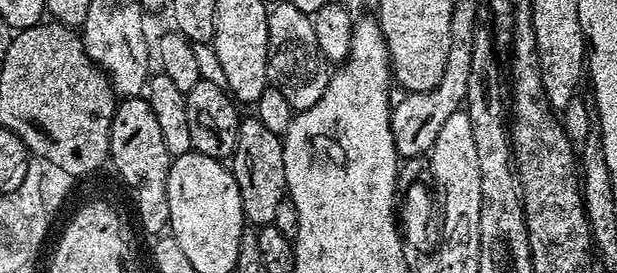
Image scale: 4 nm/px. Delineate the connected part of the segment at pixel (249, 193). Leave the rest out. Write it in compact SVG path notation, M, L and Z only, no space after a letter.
M255 117L245 118L240 124L238 141L230 160L230 170L238 185L238 193L242 197L244 218L252 225L274 224L274 213L278 213L278 205L286 198L286 169L282 161L284 144L281 136L270 133L266 125Z

